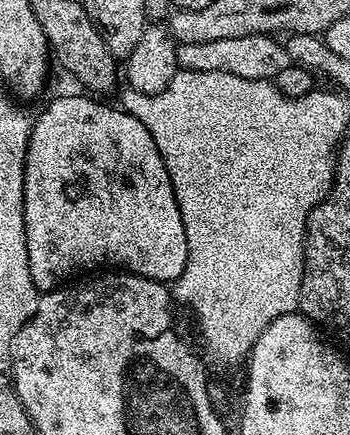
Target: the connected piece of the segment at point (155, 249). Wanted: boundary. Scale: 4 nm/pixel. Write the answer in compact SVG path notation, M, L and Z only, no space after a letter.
M57 97L33 121L33 130L29 133L25 170L23 171L23 219L25 220L25 238L27 239L27 259L31 279L38 294L50 293L62 283L76 278L80 269L89 271L124 271L134 273L147 279L155 279L162 283L172 283L183 275L183 267L187 267L187 231L183 227L183 215L179 215L179 203L175 199L175 191L171 183L171 175L165 166L165 158L159 155L159 147L155 147L155 139L151 139L151 131L135 119L135 115L126 113L120 107L112 109L104 105L104 100L85 97Z

